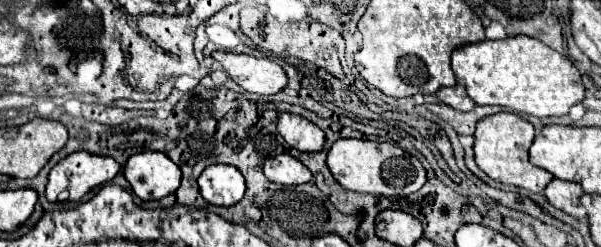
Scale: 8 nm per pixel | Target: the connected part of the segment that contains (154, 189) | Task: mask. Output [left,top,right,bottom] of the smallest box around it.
[124,152,182,200]

